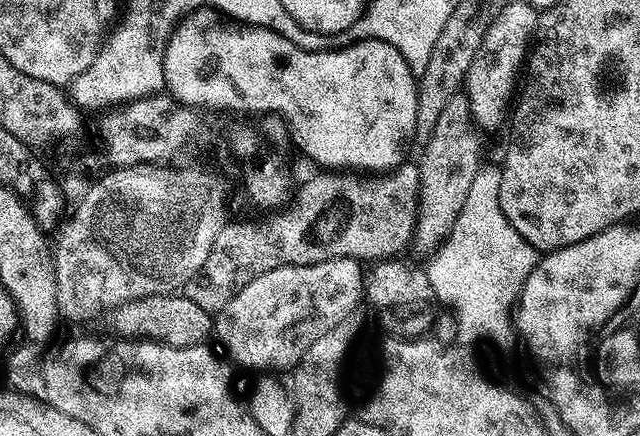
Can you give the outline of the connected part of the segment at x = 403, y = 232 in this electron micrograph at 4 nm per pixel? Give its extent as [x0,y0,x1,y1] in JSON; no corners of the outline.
[191,161,421,313]

